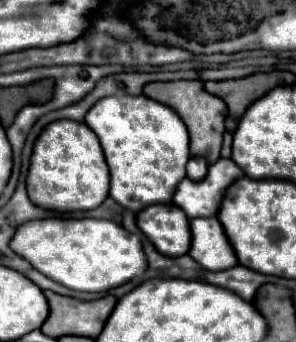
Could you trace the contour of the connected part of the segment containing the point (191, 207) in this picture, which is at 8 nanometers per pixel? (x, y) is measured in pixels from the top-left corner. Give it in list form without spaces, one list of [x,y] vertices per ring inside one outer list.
[[[220,158],[208,168],[208,174],[200,182],[184,178],[176,188],[172,202],[180,206],[188,218],[216,216],[224,200],[226,190],[244,176],[244,172],[232,162],[232,158]]]

